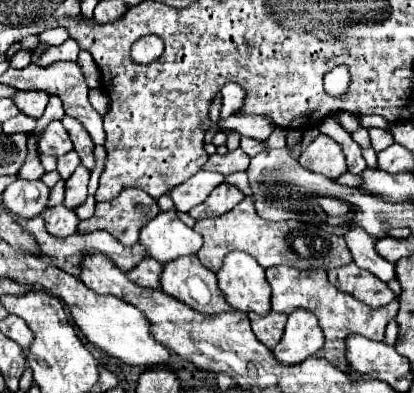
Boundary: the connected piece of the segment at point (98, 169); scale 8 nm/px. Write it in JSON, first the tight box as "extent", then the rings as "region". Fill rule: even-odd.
{"extent":[90,146,106,194],"region":[[[96,146],[94,148],[94,160],[96,160],[96,166],[94,166],[92,174],[90,174],[90,194],[96,192],[98,178],[102,174],[102,170],[104,170],[104,160],[106,160],[106,148],[104,146]]]}

